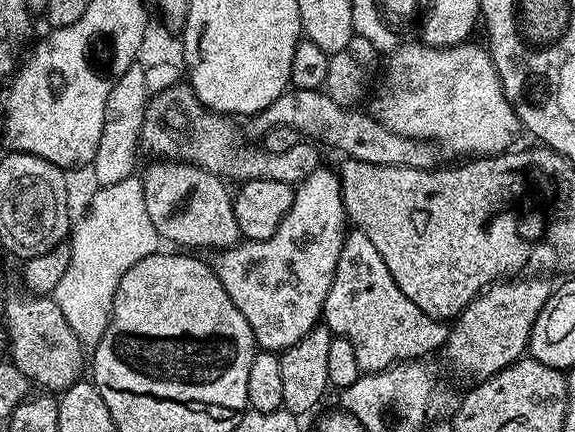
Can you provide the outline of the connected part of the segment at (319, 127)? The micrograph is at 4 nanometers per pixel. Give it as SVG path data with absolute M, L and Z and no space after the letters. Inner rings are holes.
M286 90L266 110L251 117L252 132L256 138L263 137L274 126L290 126L301 137L325 140L332 148L337 148L347 159L366 162L374 166L410 166L411 168L437 167L437 149L427 140L406 138L402 134L394 134L394 130L386 130L367 111L360 112L356 108L343 108L328 97L323 90Z

